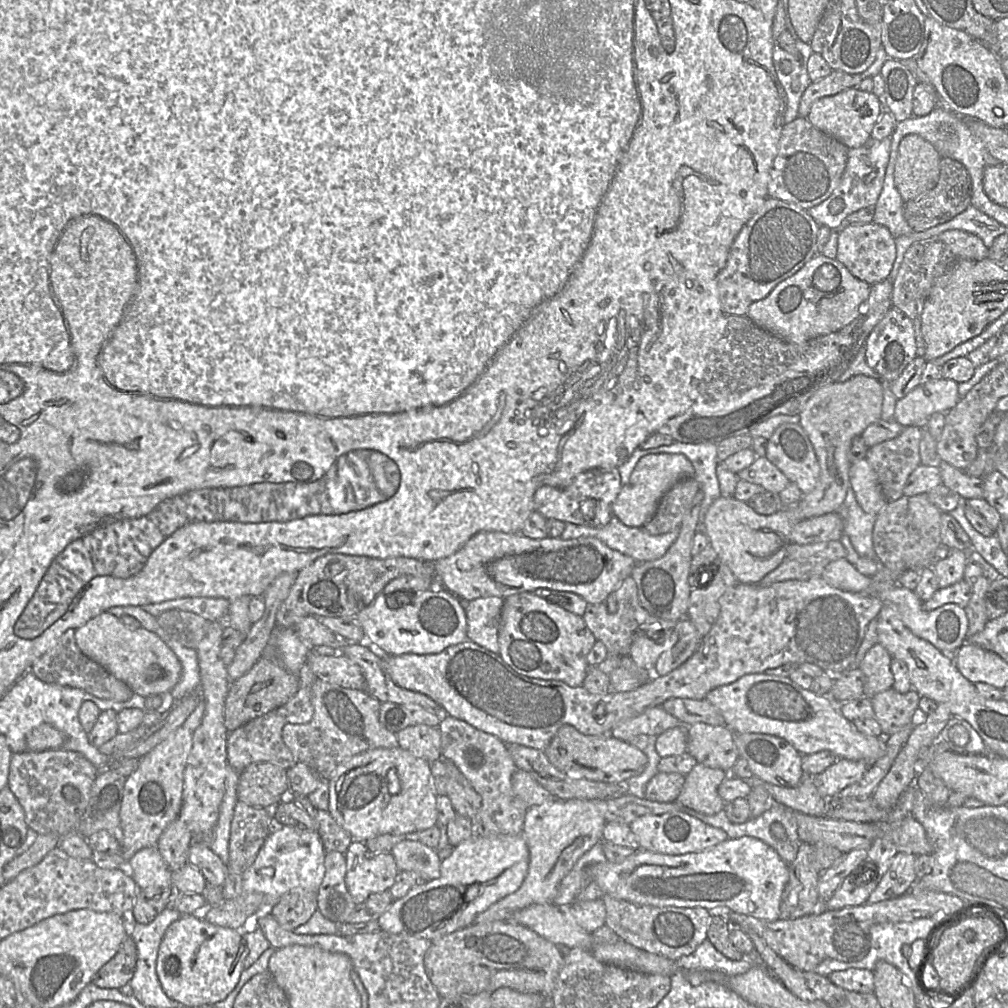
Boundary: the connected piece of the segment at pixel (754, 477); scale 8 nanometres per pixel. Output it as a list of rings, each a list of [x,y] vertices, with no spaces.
[[[757,456],[750,466],[737,475],[741,480],[762,486],[774,496],[790,483],[788,478],[765,456]]]

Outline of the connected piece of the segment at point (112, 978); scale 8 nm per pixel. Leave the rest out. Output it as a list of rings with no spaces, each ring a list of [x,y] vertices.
[[[127,934],[115,956],[97,972],[92,984],[105,989],[120,989],[132,979],[137,964],[137,948]]]

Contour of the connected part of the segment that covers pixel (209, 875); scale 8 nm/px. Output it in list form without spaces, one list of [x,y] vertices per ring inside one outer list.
[[[195,841],[189,848],[187,861],[197,867],[206,882],[223,886],[227,877],[227,867],[205,841]]]

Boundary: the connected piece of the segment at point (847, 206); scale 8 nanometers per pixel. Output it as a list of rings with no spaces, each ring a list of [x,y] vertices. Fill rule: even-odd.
[[[886,137],[880,140],[878,145],[868,149],[865,146],[858,148],[849,148],[848,159],[842,180],[834,192],[820,204],[807,209],[808,214],[819,224],[830,228],[831,234],[828,243],[823,248],[823,256],[835,259],[838,249],[839,232],[844,228],[845,218],[861,208],[875,206],[883,188],[885,172],[889,161],[891,150],[891,139]],[[864,179],[872,179],[870,183],[865,184]]]

